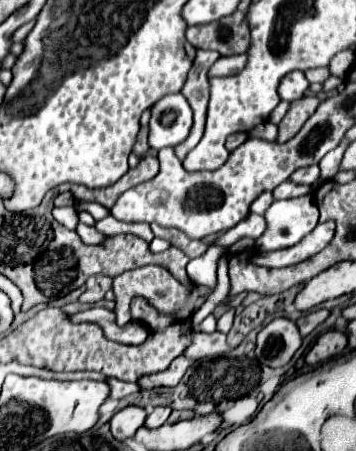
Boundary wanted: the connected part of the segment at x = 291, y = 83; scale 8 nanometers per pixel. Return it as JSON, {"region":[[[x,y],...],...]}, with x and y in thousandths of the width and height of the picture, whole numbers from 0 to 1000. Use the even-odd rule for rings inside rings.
{"region":[[[826,155],[826,160],[809,160],[792,177],[787,177],[787,217],[815,226],[815,222],[831,222],[837,213],[848,213],[865,195],[865,177],[854,173],[854,160],[843,155]]]}

